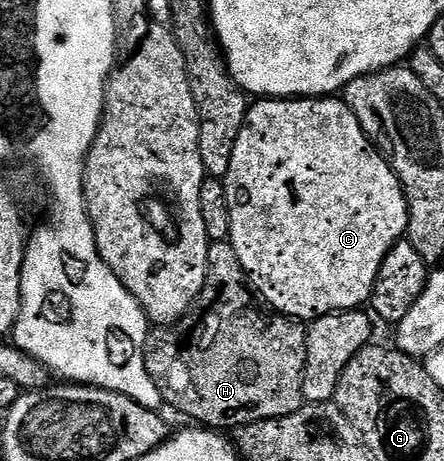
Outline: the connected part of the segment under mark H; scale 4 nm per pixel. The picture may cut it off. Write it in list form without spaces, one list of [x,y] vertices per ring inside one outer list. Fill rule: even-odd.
[[[230,240],[211,241],[207,282],[191,310],[175,324],[154,331],[145,349],[147,377],[173,408],[195,420],[192,422],[216,431],[234,431],[241,425],[293,415],[303,408],[307,329],[300,322],[260,304]]]

